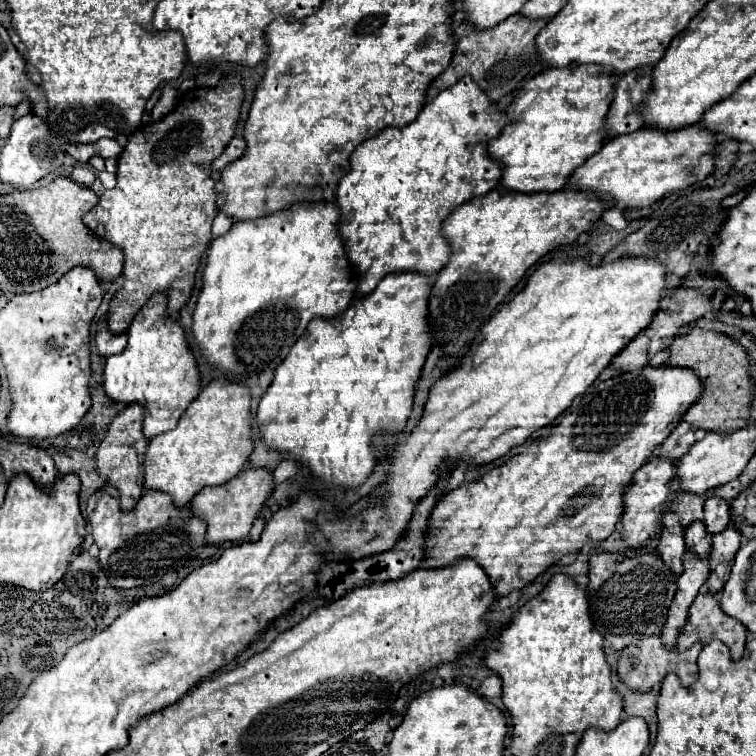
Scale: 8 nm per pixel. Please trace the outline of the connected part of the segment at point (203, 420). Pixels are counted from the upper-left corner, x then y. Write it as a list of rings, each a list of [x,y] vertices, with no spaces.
[[[214,379],[180,417],[178,425],[150,439],[144,467],[144,487],[166,491],[176,505],[186,507],[206,485],[222,485],[236,477],[254,451],[254,433],[250,417],[252,395],[244,383]]]

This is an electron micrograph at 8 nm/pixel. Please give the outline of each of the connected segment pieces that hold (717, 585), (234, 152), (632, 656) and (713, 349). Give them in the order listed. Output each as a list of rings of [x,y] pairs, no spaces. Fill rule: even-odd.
[[[732,527],[724,529],[724,533],[718,533],[712,537],[712,551],[710,551],[710,577],[704,585],[708,593],[718,593],[724,587],[724,581],[728,581],[728,573],[732,569],[732,561],[740,549],[742,535],[734,531]]]
[[[234,137],[232,141],[230,141],[230,145],[224,149],[224,153],[212,163],[212,169],[224,169],[226,165],[230,165],[230,163],[234,163],[236,159],[240,159],[242,155],[244,155],[244,151],[246,151],[246,141],[244,141],[244,137]]]
[[[652,635],[652,637],[640,637],[636,639],[634,645],[626,647],[620,655],[620,661],[618,661],[618,677],[624,685],[628,685],[632,691],[640,691],[640,693],[646,693],[646,691],[652,691],[654,685],[658,685],[668,673],[676,673],[680,677],[680,683],[684,687],[690,687],[696,677],[698,677],[698,665],[696,665],[696,659],[698,659],[698,653],[702,649],[702,643],[696,643],[692,645],[690,649],[686,649],[684,653],[676,653],[676,651],[670,651],[670,649],[664,649],[662,641],[658,635]]]
[[[690,329],[688,333],[674,337],[668,351],[670,357],[664,365],[692,369],[702,381],[702,397],[684,413],[682,421],[686,421],[692,429],[714,433],[734,433],[742,429],[748,421],[750,401],[754,397],[754,385],[748,377],[746,351],[736,341],[730,341],[726,335],[704,329]]]

